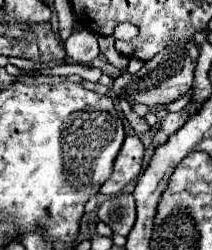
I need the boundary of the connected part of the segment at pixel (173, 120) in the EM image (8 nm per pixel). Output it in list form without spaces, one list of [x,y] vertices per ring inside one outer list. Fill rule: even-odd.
[[[179,111],[179,113],[167,113],[167,115],[163,117],[161,129],[159,129],[157,135],[153,137],[153,147],[159,147],[163,141],[167,141],[167,137],[169,137],[171,133],[175,133],[189,117],[191,117],[191,115],[187,115],[187,113],[183,113],[183,111]]]

